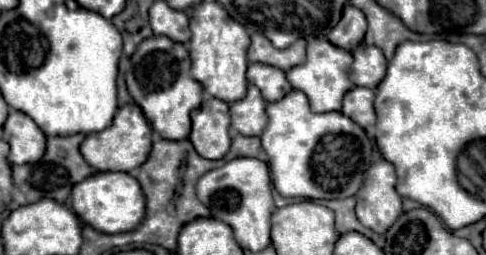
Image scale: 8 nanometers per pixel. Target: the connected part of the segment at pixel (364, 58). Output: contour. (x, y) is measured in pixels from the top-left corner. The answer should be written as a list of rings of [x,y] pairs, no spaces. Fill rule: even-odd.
[[[360,44],[352,54],[354,62],[350,66],[350,80],[356,86],[374,90],[380,84],[382,76],[386,74],[386,58],[382,56],[382,50]]]

